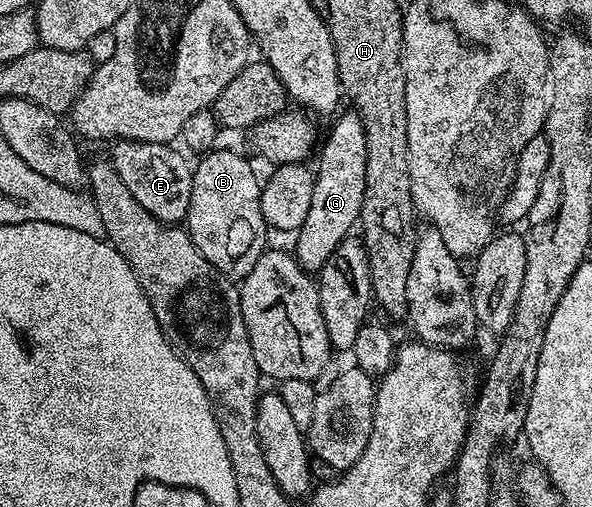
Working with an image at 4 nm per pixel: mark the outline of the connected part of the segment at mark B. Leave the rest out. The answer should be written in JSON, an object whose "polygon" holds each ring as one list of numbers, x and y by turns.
{"polygon":[[211,150,193,168,192,197,184,223,202,256,220,274,241,281,267,250,268,224,262,216,262,183,248,160,234,151]]}

